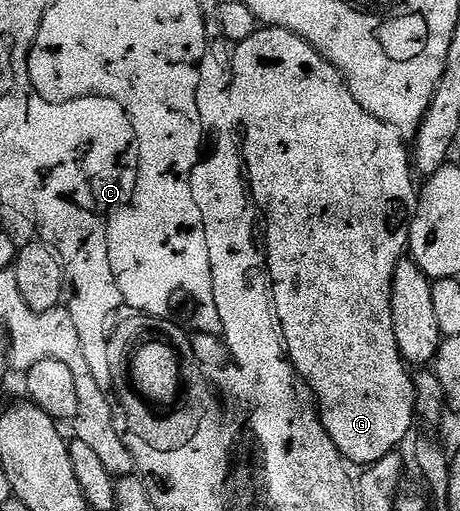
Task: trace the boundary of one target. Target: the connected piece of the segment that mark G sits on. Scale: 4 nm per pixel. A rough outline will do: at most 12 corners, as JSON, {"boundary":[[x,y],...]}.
{"boundary":[[306,39],[232,48],[289,360],[350,464],[417,413],[410,148]]}

